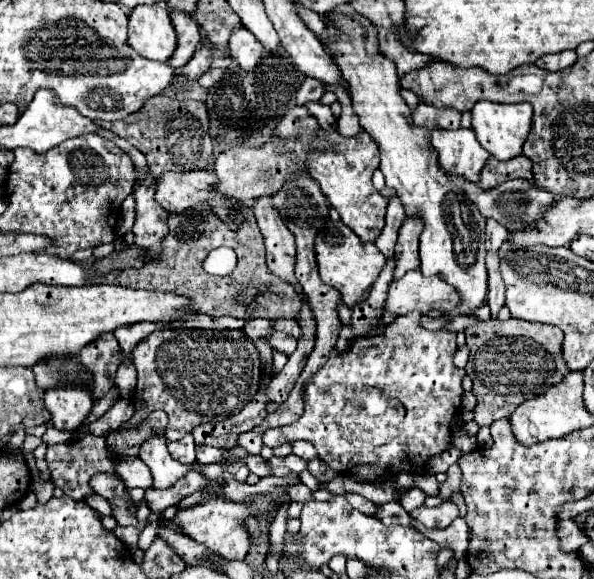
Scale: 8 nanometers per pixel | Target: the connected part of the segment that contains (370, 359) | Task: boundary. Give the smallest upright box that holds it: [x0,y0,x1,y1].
[263,311,465,473]

